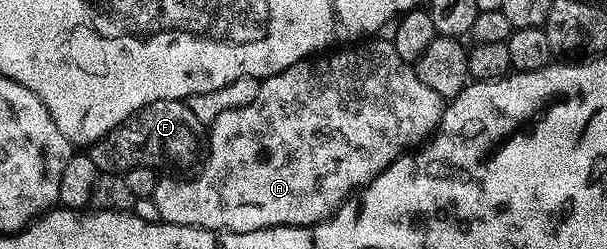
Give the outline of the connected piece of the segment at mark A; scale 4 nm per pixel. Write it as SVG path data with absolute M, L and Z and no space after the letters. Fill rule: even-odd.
M381 38L295 62L279 74L266 76L259 94L249 104L219 115L211 125L213 133L207 136L209 161L201 172L201 181L184 184L181 180L158 179L152 200L161 220L212 232L309 228L335 215L346 200L391 162L424 145L440 129L446 101L431 86L419 82L414 65L403 62L388 39L377 39Z

